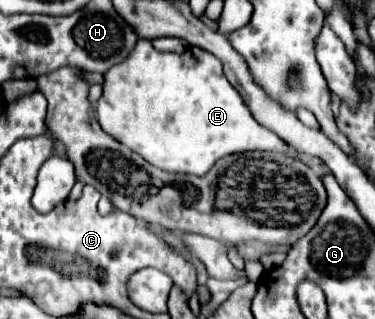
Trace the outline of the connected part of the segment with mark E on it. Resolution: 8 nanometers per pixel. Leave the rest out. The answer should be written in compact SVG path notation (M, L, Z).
M139 40L127 62L105 72L103 96L97 102L97 116L101 128L109 136L165 172L205 176L219 158L229 154L247 150L289 152L289 146L281 142L277 134L255 122L255 118L249 114L249 108L243 104L243 98L225 78L221 62L201 48L187 48L183 54L167 54L155 50L149 40Z

